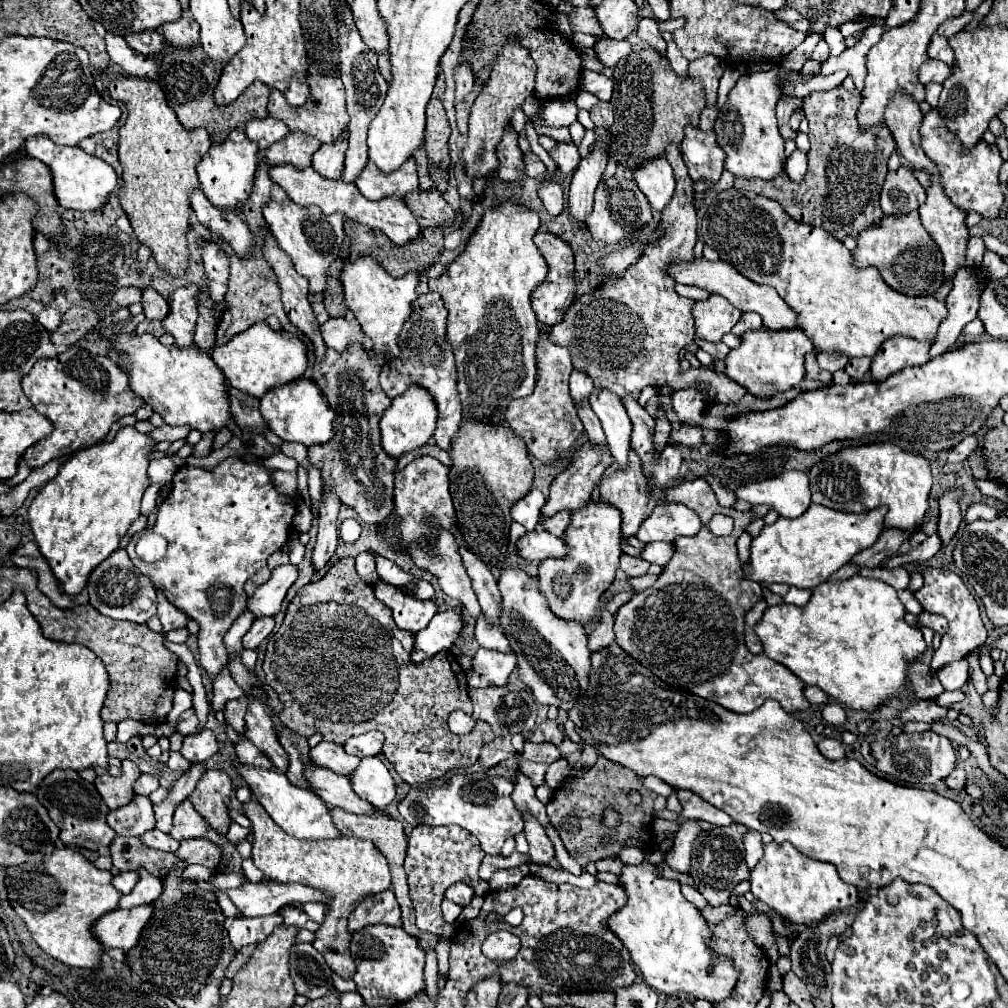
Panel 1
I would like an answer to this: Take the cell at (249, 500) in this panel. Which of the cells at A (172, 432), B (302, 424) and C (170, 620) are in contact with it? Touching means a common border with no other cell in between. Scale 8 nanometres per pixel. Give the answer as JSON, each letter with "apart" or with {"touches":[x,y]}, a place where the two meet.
{"A":"apart","B":"apart","C":{"touches":[172,603]}}

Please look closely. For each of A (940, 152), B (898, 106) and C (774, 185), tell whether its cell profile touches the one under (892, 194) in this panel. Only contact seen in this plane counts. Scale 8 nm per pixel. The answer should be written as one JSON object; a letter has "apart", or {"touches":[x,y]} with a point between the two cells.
{"A":"apart","B":{"touches":[908,164]},"C":{"touches":[879,194]}}

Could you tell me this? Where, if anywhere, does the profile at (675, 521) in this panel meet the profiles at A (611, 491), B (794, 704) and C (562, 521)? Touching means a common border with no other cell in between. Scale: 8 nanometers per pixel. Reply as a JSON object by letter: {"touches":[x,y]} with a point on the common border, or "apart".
{"A":{"touches":[640,525]},"B":{"touches":[689,509]},"C":"apart"}

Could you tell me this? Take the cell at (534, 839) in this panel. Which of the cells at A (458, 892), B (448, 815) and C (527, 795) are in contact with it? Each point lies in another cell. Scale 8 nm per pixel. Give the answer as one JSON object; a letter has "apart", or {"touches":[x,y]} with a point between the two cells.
{"A":"apart","B":{"touches":[523,821]},"C":{"touches":[534,816]}}

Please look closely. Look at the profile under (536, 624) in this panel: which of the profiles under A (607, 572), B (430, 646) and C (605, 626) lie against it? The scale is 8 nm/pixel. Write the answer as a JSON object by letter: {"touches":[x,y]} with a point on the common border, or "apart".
{"A":{"touches":[551,608]},"B":"apart","C":{"touches":[587,643]}}

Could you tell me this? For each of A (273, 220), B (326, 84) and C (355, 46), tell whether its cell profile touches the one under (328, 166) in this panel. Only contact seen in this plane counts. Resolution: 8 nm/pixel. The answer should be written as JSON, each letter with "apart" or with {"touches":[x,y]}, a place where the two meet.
{"A":"apart","B":{"touches":[335,140]},"C":{"touches":[344,153]}}

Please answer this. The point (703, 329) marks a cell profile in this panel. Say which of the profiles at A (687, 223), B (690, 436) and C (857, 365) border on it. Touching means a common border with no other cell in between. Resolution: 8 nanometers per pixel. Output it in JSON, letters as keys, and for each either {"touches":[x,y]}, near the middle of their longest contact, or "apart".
{"A":{"touches":[693,318]},"B":"apart","C":"apart"}

